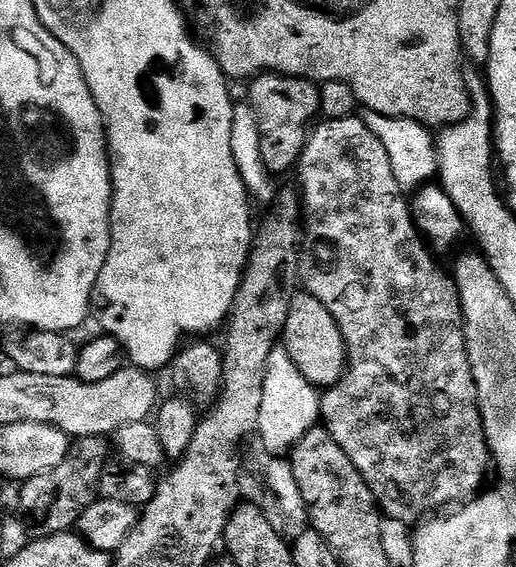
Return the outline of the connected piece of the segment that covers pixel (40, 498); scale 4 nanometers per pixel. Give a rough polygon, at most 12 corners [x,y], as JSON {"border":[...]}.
{"border":[[102,439],[21,484],[35,536],[71,530],[99,498]]}

